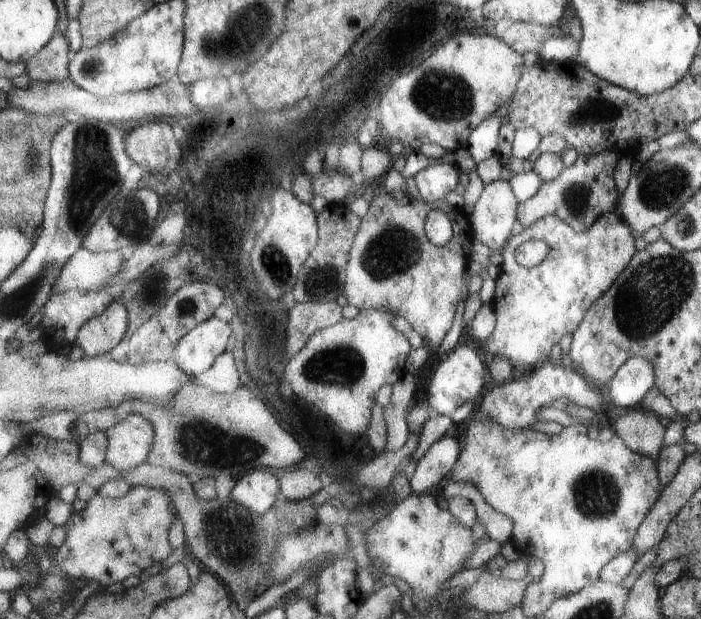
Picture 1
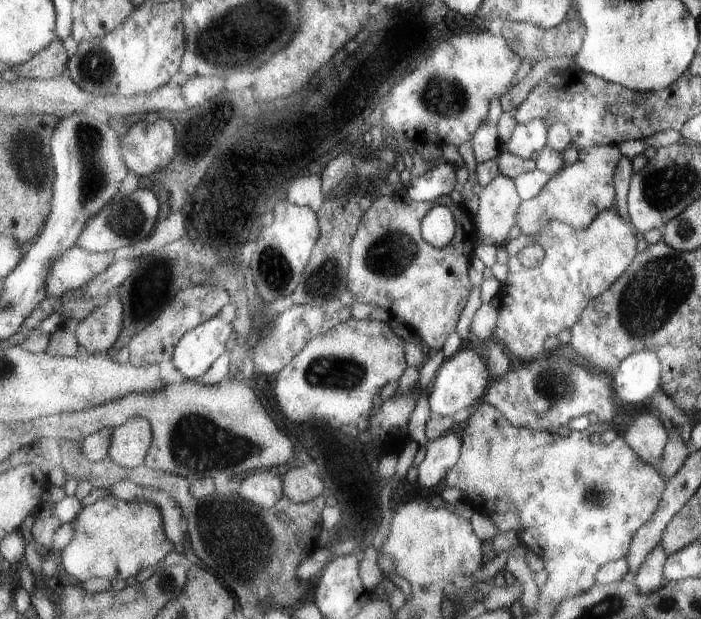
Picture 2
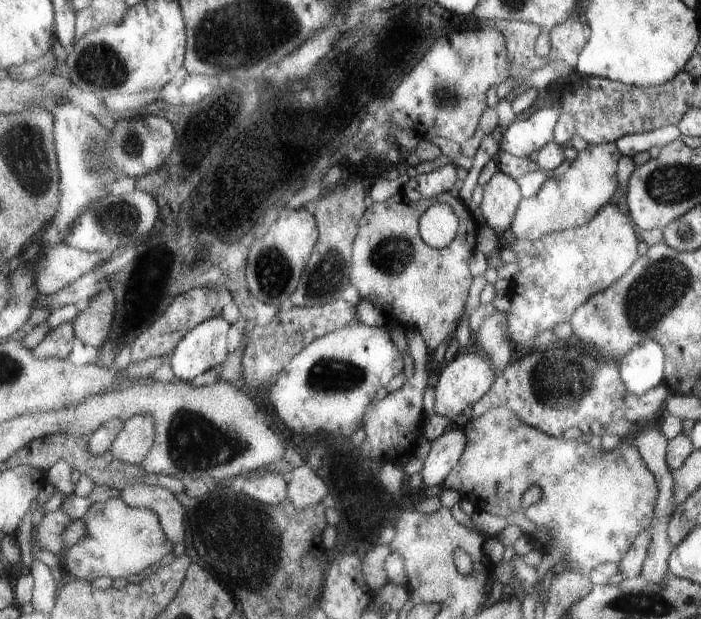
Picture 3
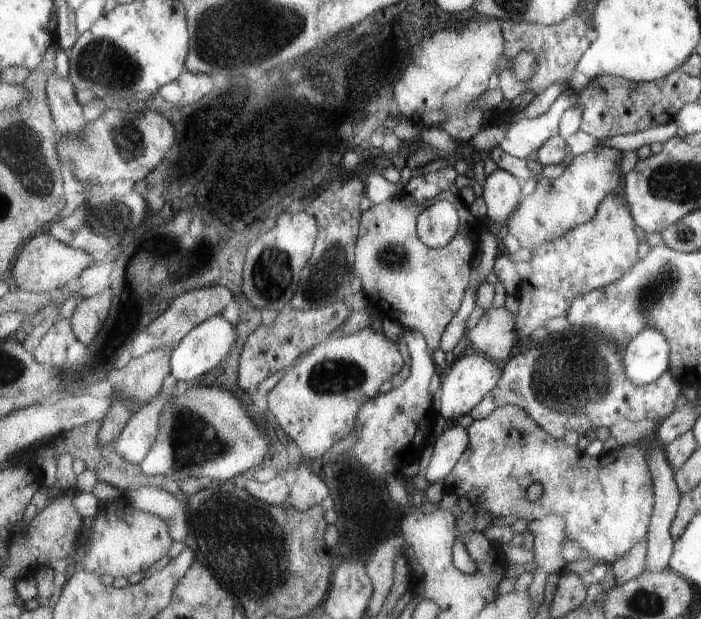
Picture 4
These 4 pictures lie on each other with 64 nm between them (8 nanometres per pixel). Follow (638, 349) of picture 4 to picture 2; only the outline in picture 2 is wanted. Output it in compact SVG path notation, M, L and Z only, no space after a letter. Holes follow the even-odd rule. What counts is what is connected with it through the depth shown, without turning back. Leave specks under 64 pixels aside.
M653 352L631 354L617 366L611 376L611 386L615 394L615 404L637 406L645 402L657 388L661 378L661 362Z

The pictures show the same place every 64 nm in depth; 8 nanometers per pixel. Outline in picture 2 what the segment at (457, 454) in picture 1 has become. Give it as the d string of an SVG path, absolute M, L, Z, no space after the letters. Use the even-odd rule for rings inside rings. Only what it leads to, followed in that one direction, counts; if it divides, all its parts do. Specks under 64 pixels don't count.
M453 432L431 442L423 464L417 468L419 474L415 484L425 490L433 490L435 484L441 484L443 478L447 478L449 472L461 460L463 446L465 446L465 440Z

